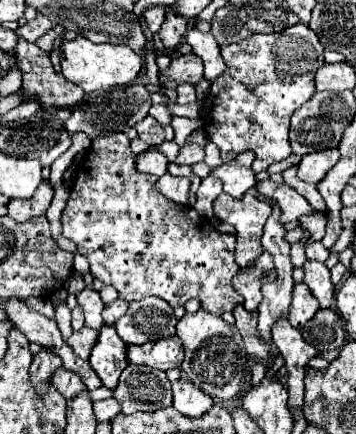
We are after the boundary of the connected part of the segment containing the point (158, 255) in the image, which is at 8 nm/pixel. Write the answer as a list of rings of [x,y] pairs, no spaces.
[[[113,133],[111,137],[101,137],[101,139],[93,141],[93,145],[89,147],[87,155],[85,155],[83,161],[77,165],[77,169],[81,169],[81,171],[79,171],[79,175],[77,175],[77,179],[75,179],[75,183],[73,183],[73,187],[71,187],[71,191],[69,191],[71,195],[69,195],[69,201],[67,201],[65,209],[63,209],[63,217],[61,217],[63,229],[61,229],[61,233],[63,233],[63,237],[71,239],[71,241],[77,245],[77,251],[79,251],[83,257],[87,257],[87,261],[89,261],[89,265],[91,265],[91,275],[93,275],[93,277],[101,279],[101,281],[107,283],[107,285],[113,285],[113,287],[117,289],[119,297],[125,299],[125,301],[137,301],[137,299],[155,295],[155,297],[165,299],[171,307],[179,307],[179,305],[185,305],[189,299],[199,299],[199,301],[201,301],[201,307],[203,307],[205,311],[213,313],[213,315],[223,315],[225,311],[233,311],[233,307],[235,307],[237,303],[243,303],[243,297],[241,297],[241,295],[233,289],[233,285],[231,285],[231,279],[233,279],[233,277],[237,275],[237,271],[239,271],[239,265],[235,263],[235,255],[233,255],[233,251],[235,251],[235,237],[217,231],[217,227],[211,225],[211,221],[207,221],[205,217],[201,217],[193,207],[181,207],[181,205],[177,205],[177,203],[165,199],[165,197],[155,189],[155,181],[157,181],[157,179],[155,179],[153,175],[145,175],[145,173],[137,171],[137,167],[135,167],[135,153],[131,151],[131,141],[127,139],[125,133]]]

